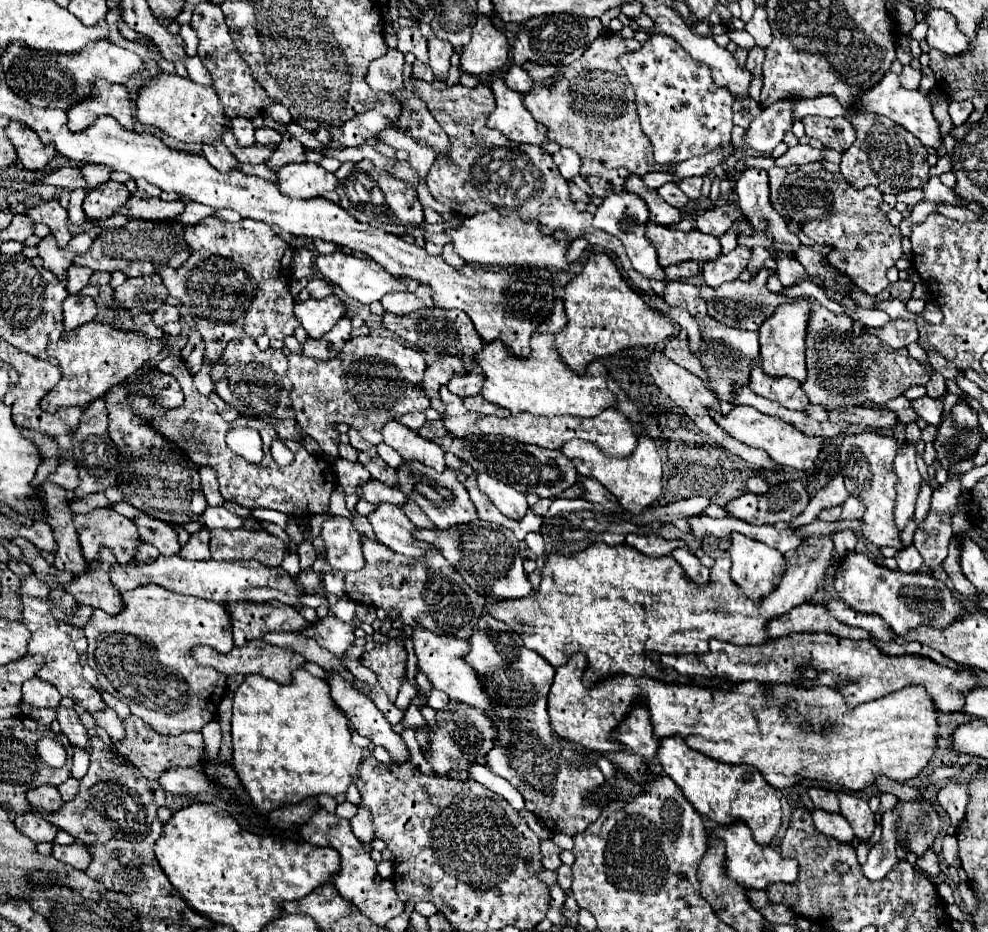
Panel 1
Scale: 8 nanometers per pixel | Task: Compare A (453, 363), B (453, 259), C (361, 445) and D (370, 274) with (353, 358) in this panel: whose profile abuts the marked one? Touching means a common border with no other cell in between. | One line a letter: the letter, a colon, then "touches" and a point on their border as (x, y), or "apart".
A: touches (422, 385)
B: apart
C: touches (363, 436)
D: apart

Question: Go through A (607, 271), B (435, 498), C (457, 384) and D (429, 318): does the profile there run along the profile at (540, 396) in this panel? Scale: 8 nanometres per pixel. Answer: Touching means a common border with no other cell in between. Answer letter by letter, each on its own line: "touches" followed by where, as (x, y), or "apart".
A: touches (566, 363)
B: apart
C: touches (483, 377)
D: touches (478, 351)

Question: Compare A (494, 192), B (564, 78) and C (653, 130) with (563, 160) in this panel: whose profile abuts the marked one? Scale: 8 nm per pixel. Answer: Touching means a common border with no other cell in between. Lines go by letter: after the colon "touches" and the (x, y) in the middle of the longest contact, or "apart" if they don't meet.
A: touches (558, 169)
B: touches (571, 149)
C: apart

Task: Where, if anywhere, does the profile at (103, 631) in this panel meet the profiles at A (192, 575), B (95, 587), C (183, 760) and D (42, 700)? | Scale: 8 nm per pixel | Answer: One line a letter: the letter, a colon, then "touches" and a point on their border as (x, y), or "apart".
A: touches (175, 592)
B: touches (110, 613)
C: touches (160, 733)
D: apart

